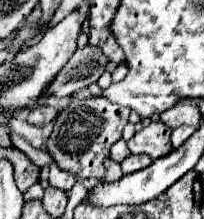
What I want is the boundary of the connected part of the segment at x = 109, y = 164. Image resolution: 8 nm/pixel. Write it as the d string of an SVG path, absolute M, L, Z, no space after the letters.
M106 158L106 160L104 160L104 166L106 166L106 170L108 170L108 174L106 174L106 178L104 178L104 180L114 182L114 180L122 178L122 168L120 168L120 162L114 162L112 158Z

